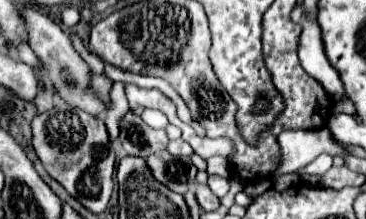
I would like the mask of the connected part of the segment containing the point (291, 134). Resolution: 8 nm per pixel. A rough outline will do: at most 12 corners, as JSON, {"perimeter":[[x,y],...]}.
{"perimeter":[[328,129],[282,131],[280,165],[294,173],[320,153],[342,155]]}

